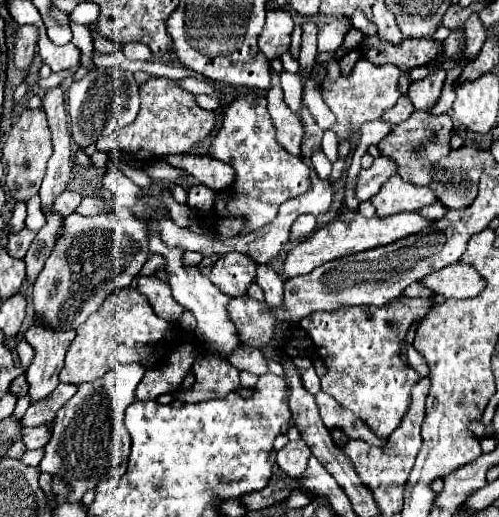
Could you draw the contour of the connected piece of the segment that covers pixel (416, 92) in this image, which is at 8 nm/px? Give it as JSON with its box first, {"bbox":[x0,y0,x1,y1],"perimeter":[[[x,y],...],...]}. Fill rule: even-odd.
{"bbox":[409,69,445,109],"perimeter":[[[437,69],[433,75],[411,83],[409,97],[415,105],[415,109],[431,109],[433,105],[437,105],[437,101],[441,97],[443,81],[445,81],[445,71]]]}

